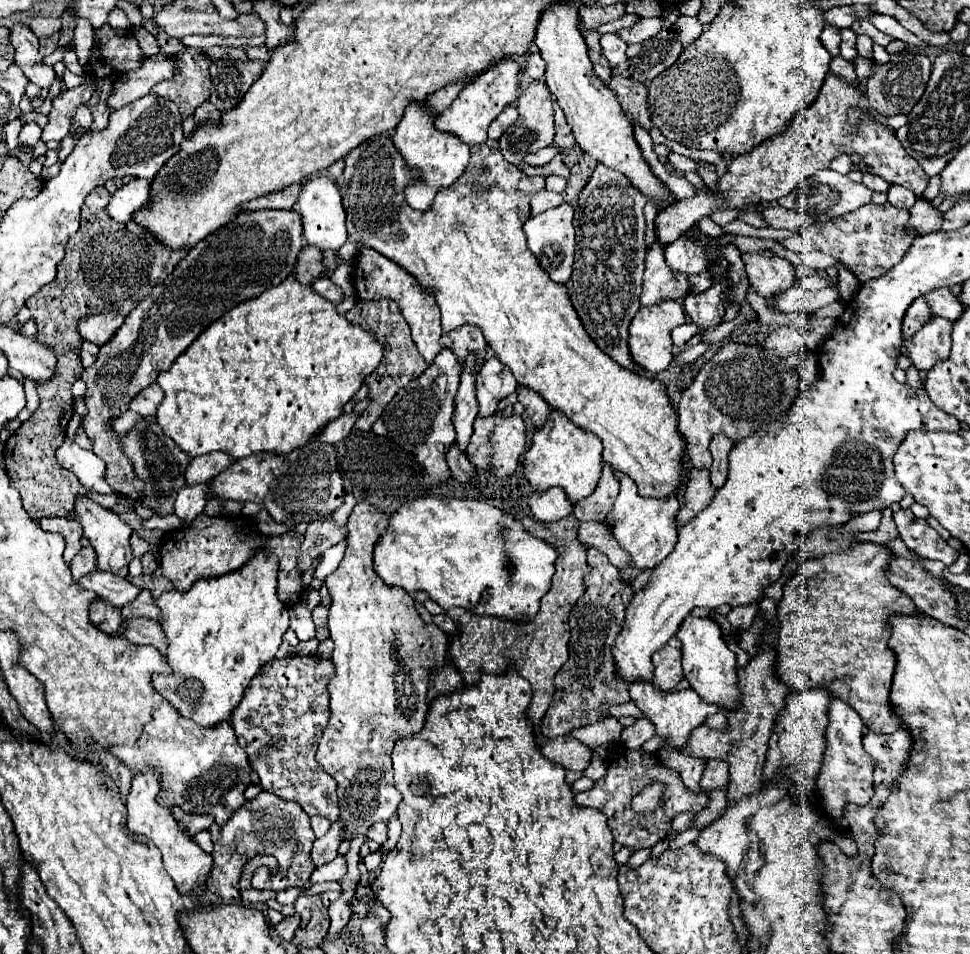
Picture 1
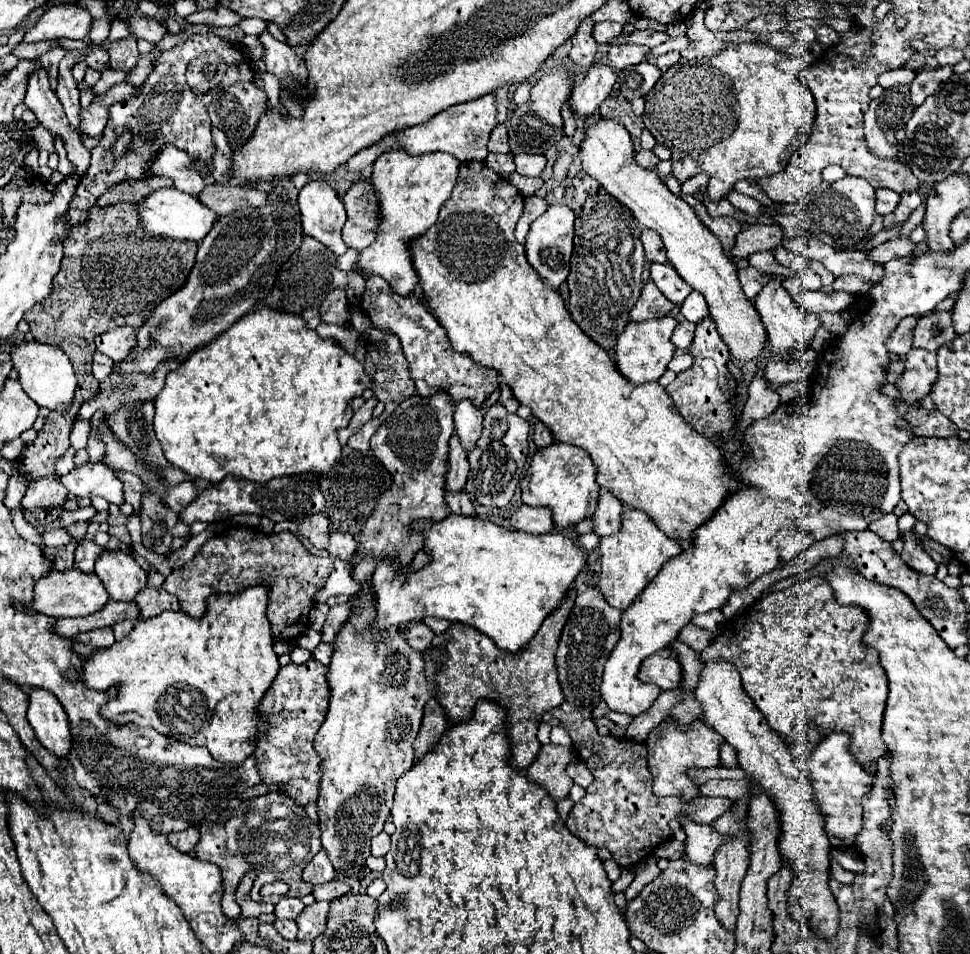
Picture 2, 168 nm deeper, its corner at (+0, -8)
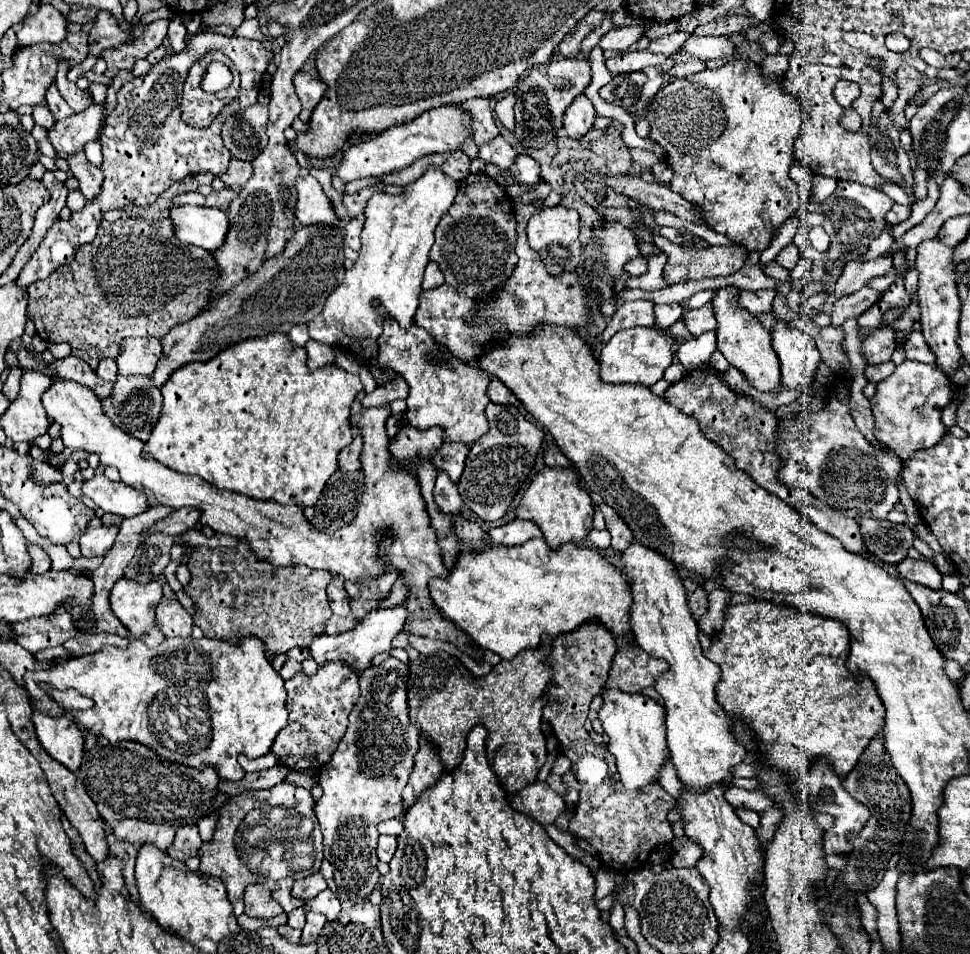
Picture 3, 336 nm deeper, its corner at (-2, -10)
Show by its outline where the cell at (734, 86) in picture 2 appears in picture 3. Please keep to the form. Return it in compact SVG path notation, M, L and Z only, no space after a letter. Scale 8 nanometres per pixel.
M736 56L720 68L706 68L698 76L676 78L664 84L646 110L650 138L668 152L668 166L674 176L670 188L686 200L700 204L702 218L732 242L762 252L770 244L770 234L800 208L798 184L790 176L794 164L794 144L802 132L806 110L782 86L784 78L766 78L762 66L748 56Z

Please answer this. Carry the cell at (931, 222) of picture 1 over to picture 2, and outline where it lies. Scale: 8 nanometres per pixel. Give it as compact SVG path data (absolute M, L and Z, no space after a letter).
M892 238L892 240L880 244L878 248L872 248L872 250L868 252L868 256L870 256L872 262L878 262L878 264L884 266L888 260L908 256L914 248L916 248L916 244L910 242L908 238Z

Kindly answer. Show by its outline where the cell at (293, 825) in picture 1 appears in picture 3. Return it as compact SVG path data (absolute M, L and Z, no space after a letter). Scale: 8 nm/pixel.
M280 782L270 790L250 790L240 796L232 796L228 804L220 808L220 820L216 822L216 830L210 842L204 842L200 846L200 872L208 876L218 876L228 890L228 898L234 906L234 916L240 916L244 910L242 902L242 892L248 884L254 882L268 882L274 880L276 886L276 902L284 908L284 912L290 912L298 906L304 906L300 898L292 896L292 884L298 878L306 878L314 872L318 872L320 862L324 856L322 848L322 834L320 834L320 824L316 822L314 816L314 800L310 796L310 790Z

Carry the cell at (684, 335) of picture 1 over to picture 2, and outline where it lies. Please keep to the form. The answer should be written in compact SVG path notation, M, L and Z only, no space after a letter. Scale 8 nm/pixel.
M688 320L678 322L678 326L676 326L674 334L672 334L672 342L674 342L674 346L680 348L680 350L686 350L686 348L690 346L692 338L694 338L694 328L696 328L694 322L688 322Z

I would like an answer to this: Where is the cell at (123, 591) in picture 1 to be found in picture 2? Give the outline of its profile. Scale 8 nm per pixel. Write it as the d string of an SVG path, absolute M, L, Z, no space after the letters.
M68 568L68 570L50 570L46 576L42 576L36 586L34 586L34 598L28 604L18 604L14 602L14 608L26 614L44 614L52 618L78 618L78 616L88 616L98 612L104 604L108 602L108 592L102 588L102 582L98 580L96 574L80 572L78 568Z

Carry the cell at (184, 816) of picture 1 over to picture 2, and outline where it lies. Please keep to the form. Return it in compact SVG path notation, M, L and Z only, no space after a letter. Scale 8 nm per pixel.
M192 826L192 828L186 828L186 830L182 830L182 832L170 834L170 836L168 836L168 842L170 842L176 850L180 850L180 852L190 852L190 850L196 846L198 836L200 836L198 830Z

